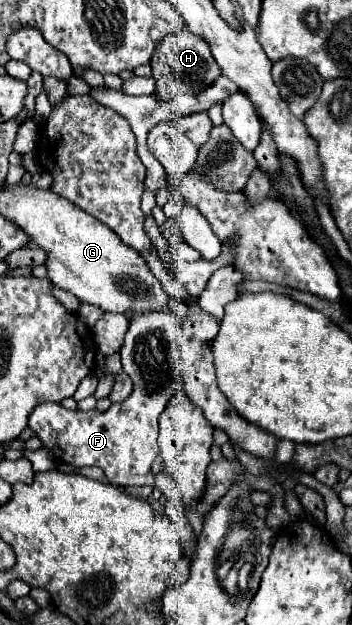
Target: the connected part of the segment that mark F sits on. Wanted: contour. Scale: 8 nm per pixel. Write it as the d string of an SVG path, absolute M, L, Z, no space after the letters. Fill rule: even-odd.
M153 311L153 313L141 313L141 317L133 317L124 343L120 350L121 363L124 372L133 372L133 393L125 403L111 405L105 413L99 411L69 411L59 403L43 403L39 405L31 417L29 427L35 431L35 435L41 439L41 443L57 457L75 465L75 467L101 467L105 471L105 477L113 485L151 485L151 455L159 451L157 447L157 419L161 411L167 407L169 399L183 389L183 377L181 377L181 357L179 357L179 317L173 311Z

